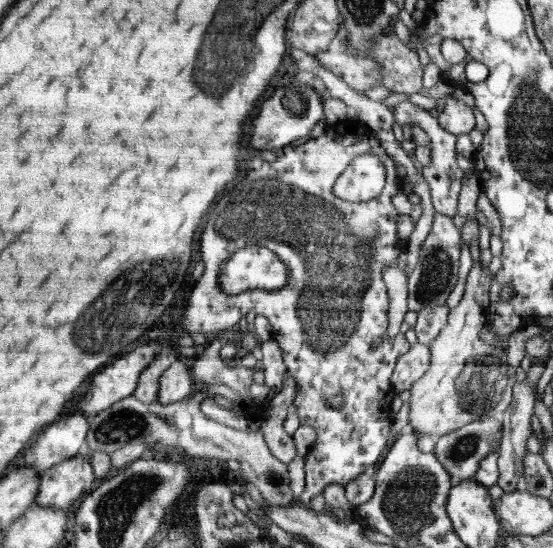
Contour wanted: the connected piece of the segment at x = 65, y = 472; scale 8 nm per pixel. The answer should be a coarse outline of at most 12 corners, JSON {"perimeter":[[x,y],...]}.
{"perimeter":[[91,449],[41,475],[34,504],[65,514],[91,489]]}

